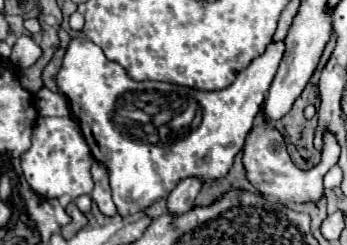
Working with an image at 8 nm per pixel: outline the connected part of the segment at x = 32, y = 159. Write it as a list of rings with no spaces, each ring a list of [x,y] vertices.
[[[40,117],[32,131],[32,147],[22,155],[22,171],[32,187],[44,199],[56,199],[70,195],[72,199],[90,193],[94,183],[90,175],[92,167],[90,147],[78,127],[78,123],[68,117]]]

